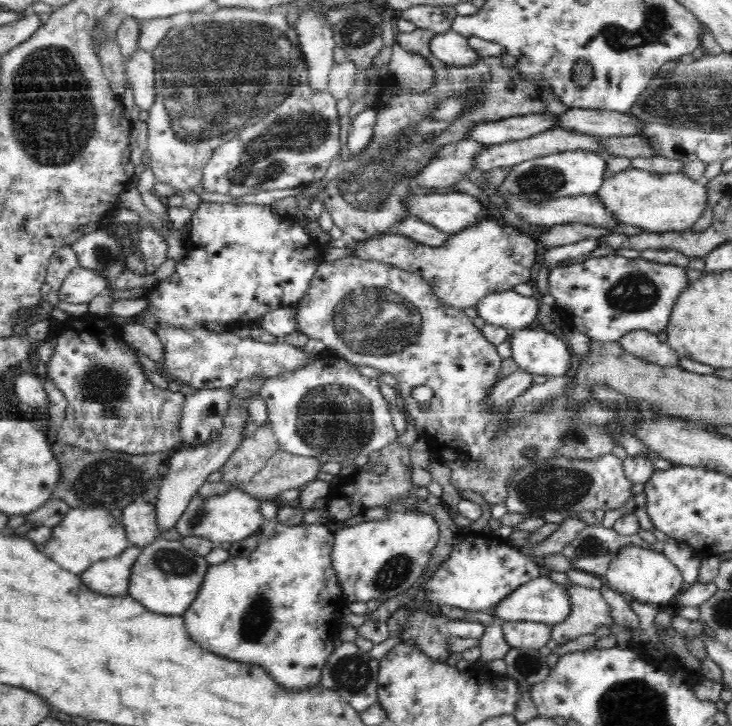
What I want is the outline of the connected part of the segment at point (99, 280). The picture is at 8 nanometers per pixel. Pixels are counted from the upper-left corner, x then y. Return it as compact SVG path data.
M79 266L64 279L58 290L58 298L68 304L89 304L104 288L108 288L108 284L110 280L101 274Z

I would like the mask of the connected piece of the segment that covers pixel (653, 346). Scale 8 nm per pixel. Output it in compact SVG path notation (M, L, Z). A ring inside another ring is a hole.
M637 329L626 332L620 338L620 343L626 352L660 366L677 366L680 360L679 354L674 352L667 342L662 343L657 335L647 330Z

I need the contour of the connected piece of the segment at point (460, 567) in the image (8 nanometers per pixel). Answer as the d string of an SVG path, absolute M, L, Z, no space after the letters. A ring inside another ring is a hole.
M468 532L452 546L448 559L425 581L425 600L433 606L447 604L463 610L484 611L502 603L512 591L540 577L540 568L530 554L502 540L476 538Z

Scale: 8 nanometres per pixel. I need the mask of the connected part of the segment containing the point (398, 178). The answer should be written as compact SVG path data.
M417 28L409 34L399 33L397 42L406 51L424 57L434 69L434 84L426 92L403 90L392 77L393 82L385 88L382 95L386 106L377 111L372 140L355 157L345 160L339 175L324 183L315 198L323 202L324 212L334 221L336 227L350 234L355 241L365 241L394 231L406 212L404 200L410 196L410 186L414 178L425 168L429 161L436 158L438 152L446 146L468 139L468 132L480 122L494 122L512 116L547 112L546 102L541 90L528 83L515 68L506 68L500 57L484 57L474 66L451 66L438 60L431 54L431 42L435 33L429 29Z

